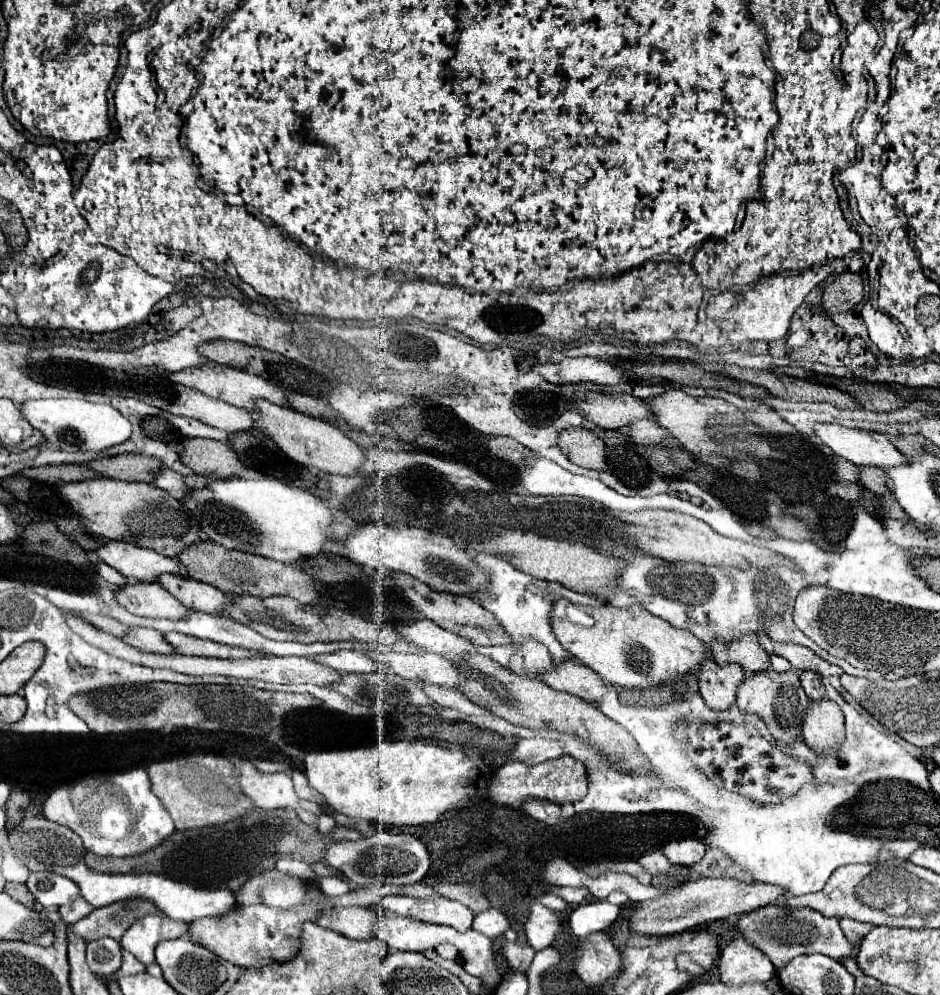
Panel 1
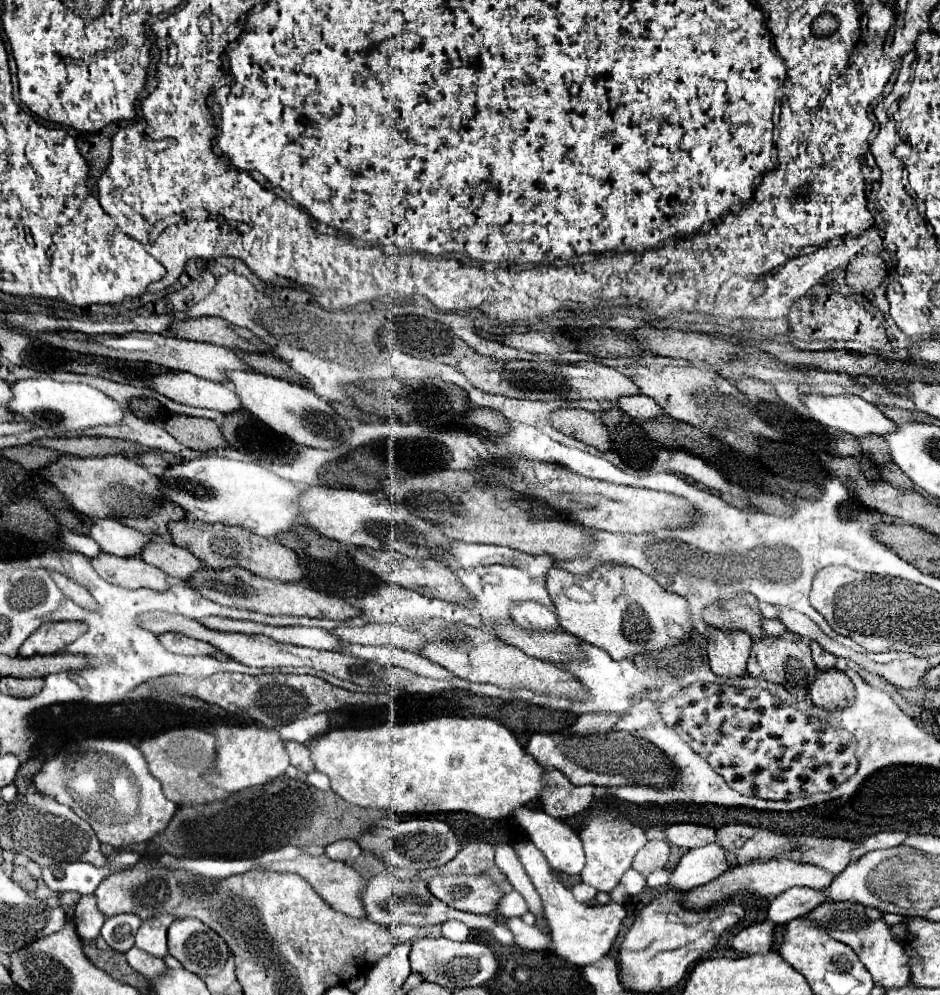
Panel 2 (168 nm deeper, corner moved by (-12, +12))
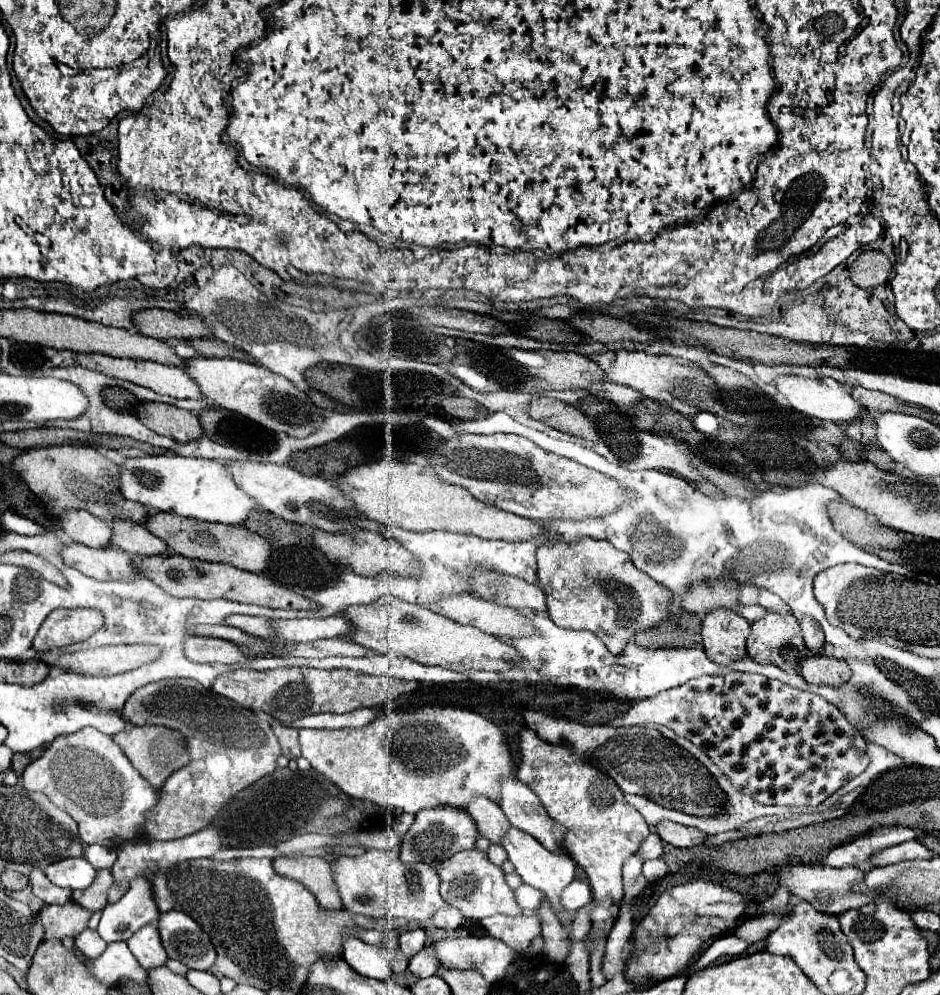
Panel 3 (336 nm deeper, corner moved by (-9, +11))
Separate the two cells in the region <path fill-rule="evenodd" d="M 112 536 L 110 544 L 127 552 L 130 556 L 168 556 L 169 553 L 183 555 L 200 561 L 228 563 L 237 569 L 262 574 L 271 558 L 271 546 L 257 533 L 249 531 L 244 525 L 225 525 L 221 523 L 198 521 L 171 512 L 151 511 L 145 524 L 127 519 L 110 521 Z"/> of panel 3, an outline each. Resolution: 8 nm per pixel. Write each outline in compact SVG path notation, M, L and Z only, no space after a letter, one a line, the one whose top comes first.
M151 511L146 517L145 527L153 535L167 543L168 552L200 561L228 563L237 569L262 574L271 558L271 546L257 533L249 531L244 525L225 525L221 523L198 521L171 512Z
M115 519L110 521L112 529L112 536L110 544L114 548L119 548L123 552L127 552L130 556L168 556L168 545L162 539L159 539L156 535L153 535L151 531L148 531L145 524L134 523L127 519Z

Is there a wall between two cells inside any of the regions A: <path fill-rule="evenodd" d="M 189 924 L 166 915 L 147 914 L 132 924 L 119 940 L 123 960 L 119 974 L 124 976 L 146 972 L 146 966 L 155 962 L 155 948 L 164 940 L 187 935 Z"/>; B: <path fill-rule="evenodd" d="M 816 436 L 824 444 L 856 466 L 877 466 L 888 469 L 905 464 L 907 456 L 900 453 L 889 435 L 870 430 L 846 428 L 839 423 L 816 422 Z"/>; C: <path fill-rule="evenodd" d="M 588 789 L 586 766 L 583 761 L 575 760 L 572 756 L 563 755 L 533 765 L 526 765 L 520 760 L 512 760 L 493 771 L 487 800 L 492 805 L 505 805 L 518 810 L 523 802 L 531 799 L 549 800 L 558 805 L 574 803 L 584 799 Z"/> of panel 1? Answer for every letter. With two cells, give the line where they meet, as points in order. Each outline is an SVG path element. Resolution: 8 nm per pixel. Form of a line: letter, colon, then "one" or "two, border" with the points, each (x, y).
A: two, border (123, 951), (129, 951), (146, 965)
B: one
C: one

